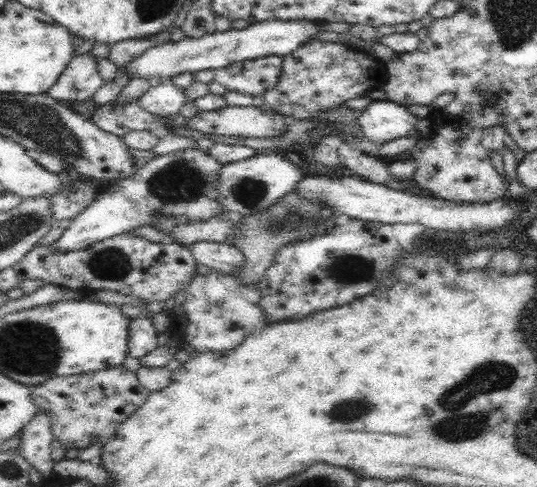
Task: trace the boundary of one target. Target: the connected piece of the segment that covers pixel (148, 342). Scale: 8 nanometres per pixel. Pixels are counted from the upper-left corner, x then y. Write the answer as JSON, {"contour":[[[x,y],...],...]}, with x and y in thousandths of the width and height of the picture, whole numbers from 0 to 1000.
{"contour":[[[283,653],[244,655],[240,678],[240,731],[264,737],[285,723],[294,706],[294,678]]]}

